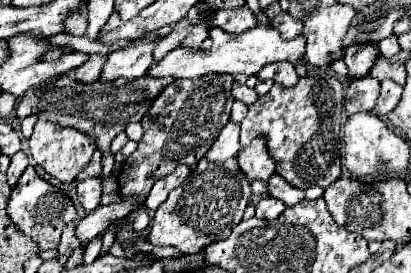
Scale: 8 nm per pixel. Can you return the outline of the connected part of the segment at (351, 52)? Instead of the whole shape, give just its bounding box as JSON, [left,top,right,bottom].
[345,43,377,77]

